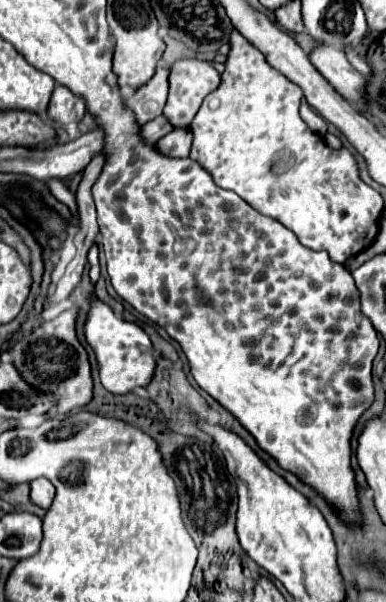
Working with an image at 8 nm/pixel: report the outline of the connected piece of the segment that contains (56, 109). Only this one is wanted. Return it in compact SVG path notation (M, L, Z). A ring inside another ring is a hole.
M57 85L53 89L53 97L49 101L49 109L47 115L53 121L61 121L61 123L71 123L71 121L81 121L85 113L85 101L77 95L73 95L67 87Z

